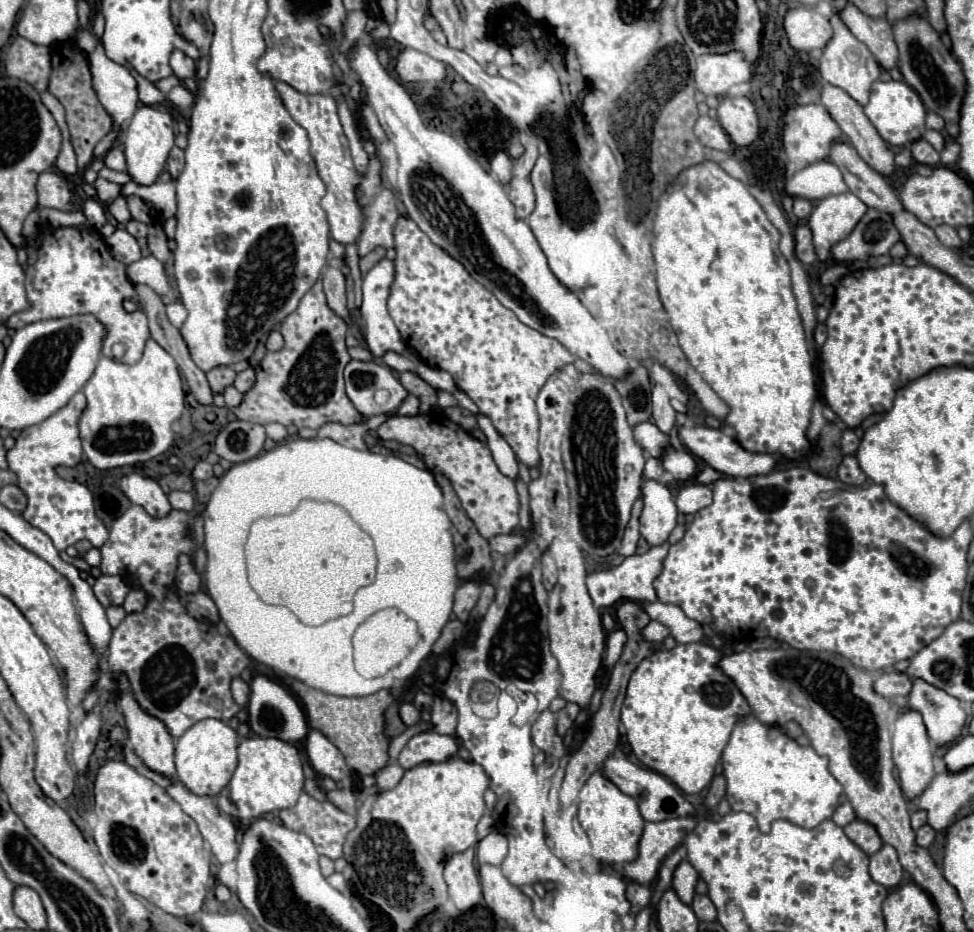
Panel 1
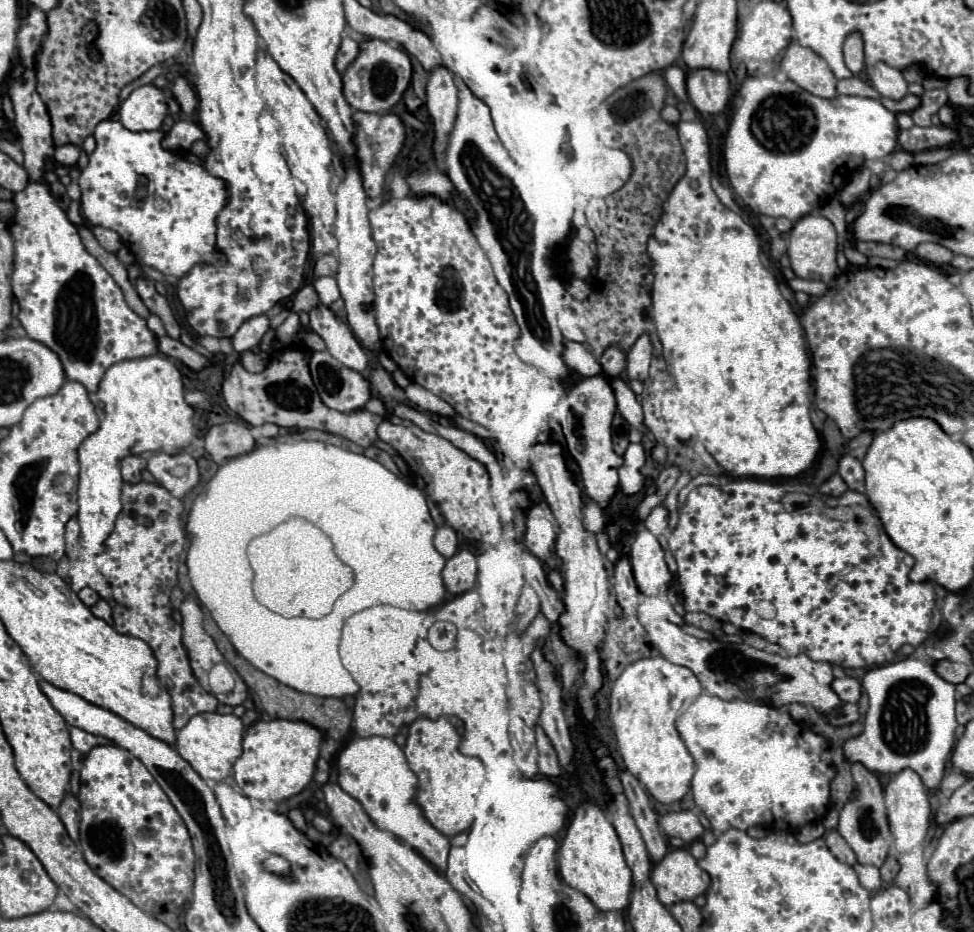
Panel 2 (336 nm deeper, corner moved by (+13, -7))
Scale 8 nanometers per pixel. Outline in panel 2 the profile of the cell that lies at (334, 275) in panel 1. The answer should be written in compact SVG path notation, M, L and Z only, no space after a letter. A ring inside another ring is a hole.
M319 303L309 311L309 327L325 341L327 351L343 365L365 371L369 357L365 347L355 339L349 325L345 325L327 305Z

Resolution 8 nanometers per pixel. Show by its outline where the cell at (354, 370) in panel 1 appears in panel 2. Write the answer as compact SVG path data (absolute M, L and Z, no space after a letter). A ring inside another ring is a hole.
M315 351L309 367L321 401L327 407L347 413L363 409L371 399L371 385L363 373L341 365L329 351Z

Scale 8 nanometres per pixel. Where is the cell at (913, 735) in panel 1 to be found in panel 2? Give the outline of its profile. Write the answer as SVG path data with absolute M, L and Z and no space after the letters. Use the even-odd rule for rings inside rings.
M903 769L901 773L895 773L891 777L891 781L885 787L885 807L887 807L889 827L891 827L891 833L895 837L895 847L899 853L913 849L915 845L919 845L925 839L927 829L929 829L931 807L929 807L925 785L913 769Z

